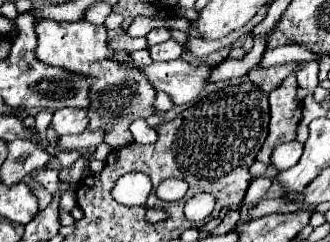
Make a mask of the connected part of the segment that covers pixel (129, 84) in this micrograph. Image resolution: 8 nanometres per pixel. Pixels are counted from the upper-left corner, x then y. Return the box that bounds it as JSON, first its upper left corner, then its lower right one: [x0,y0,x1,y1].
[34,18,156,150]

